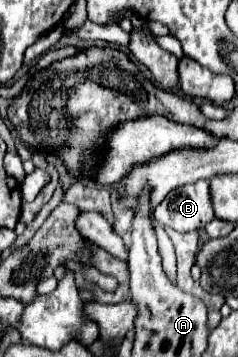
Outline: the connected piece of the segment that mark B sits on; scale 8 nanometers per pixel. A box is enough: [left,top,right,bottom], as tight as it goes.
[154,181,214,233]

